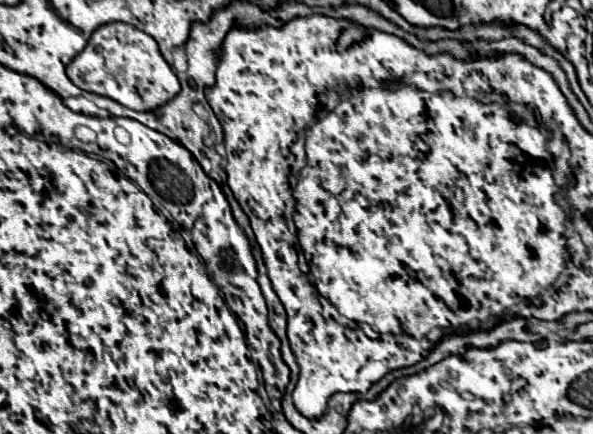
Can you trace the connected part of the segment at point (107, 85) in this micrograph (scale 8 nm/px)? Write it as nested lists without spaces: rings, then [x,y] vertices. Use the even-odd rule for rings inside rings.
[[[126,22],[100,26],[86,48],[66,66],[66,76],[78,88],[112,98],[132,110],[154,110],[172,100],[180,90],[180,82],[162,58],[156,40]]]

